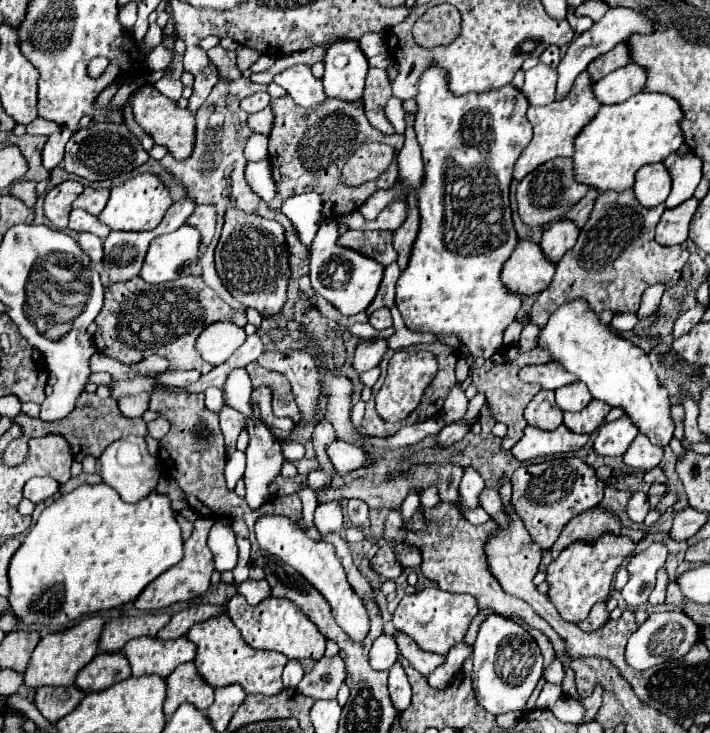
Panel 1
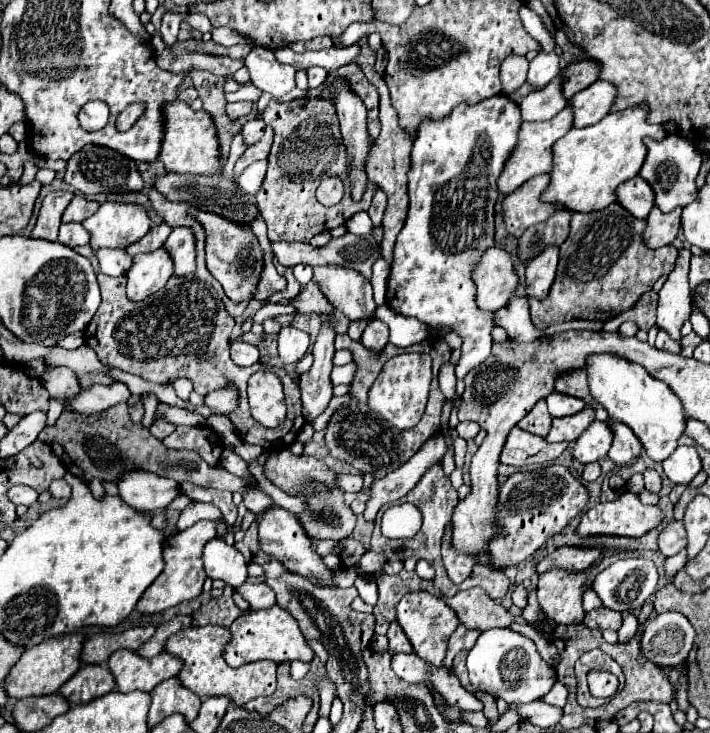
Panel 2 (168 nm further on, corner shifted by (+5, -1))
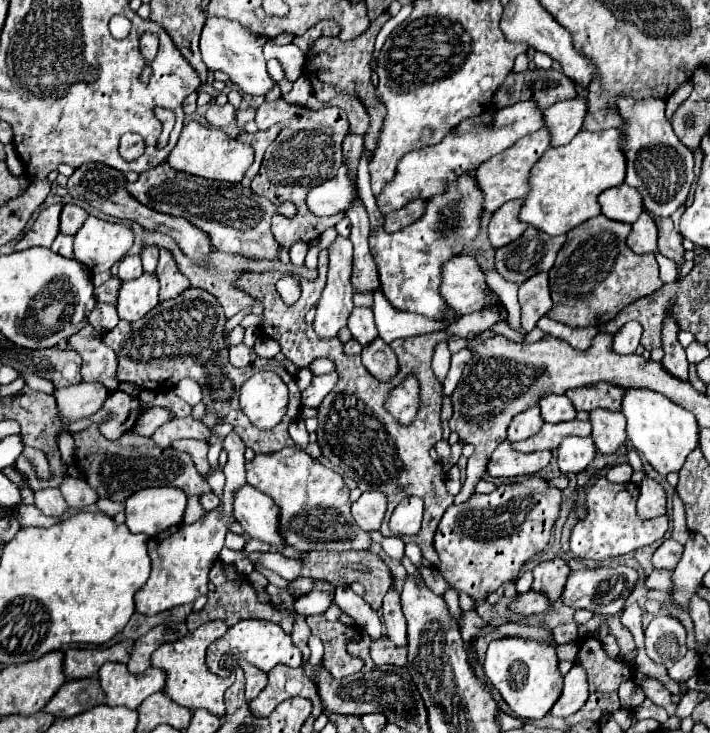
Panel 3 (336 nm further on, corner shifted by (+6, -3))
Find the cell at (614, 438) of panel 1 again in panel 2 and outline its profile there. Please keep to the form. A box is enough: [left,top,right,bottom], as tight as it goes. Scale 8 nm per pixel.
[572,420,612,464]

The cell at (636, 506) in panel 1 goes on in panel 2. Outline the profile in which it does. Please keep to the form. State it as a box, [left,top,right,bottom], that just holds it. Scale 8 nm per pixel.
[576,490,664,538]

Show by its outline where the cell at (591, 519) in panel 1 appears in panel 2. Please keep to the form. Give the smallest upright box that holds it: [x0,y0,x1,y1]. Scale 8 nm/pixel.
[536,548,602,574]

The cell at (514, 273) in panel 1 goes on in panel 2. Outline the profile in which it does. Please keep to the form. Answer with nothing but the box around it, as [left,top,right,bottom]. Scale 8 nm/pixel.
[474,248,518,312]

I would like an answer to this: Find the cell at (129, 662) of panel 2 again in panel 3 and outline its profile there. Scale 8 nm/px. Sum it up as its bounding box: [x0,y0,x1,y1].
[99,662,165,708]

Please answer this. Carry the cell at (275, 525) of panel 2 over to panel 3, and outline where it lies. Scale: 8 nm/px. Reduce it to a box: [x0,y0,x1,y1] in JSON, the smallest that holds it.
[235,484,287,552]

